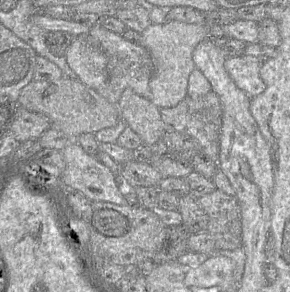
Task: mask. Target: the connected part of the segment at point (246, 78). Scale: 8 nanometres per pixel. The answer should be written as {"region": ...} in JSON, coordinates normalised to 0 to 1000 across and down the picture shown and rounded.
{"region":[[[831,188],[783,195],[772,229],[814,295],[862,336],[872,336],[917,305],[917,291],[897,260],[907,216],[876,192]]]}

